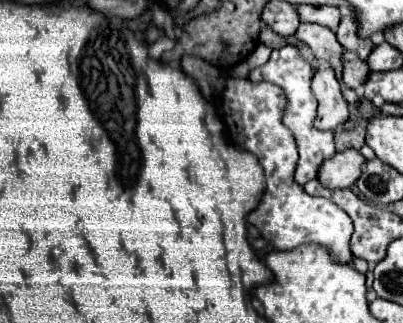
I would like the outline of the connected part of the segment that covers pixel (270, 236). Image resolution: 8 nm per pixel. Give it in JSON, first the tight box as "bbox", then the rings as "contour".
{"bbox":[221,74,353,264],"contour":[[[227,74],[227,84],[221,100],[221,118],[227,128],[227,136],[237,148],[255,154],[263,166],[267,182],[257,208],[247,214],[247,222],[251,222],[259,234],[277,250],[293,250],[303,244],[317,244],[327,248],[335,262],[351,264],[353,254],[349,250],[349,238],[353,234],[353,224],[347,212],[327,198],[305,194],[303,188],[293,180],[297,166],[297,146],[295,138],[281,122],[285,108],[283,96],[283,90],[275,84],[253,84],[251,80],[237,80]]]}

